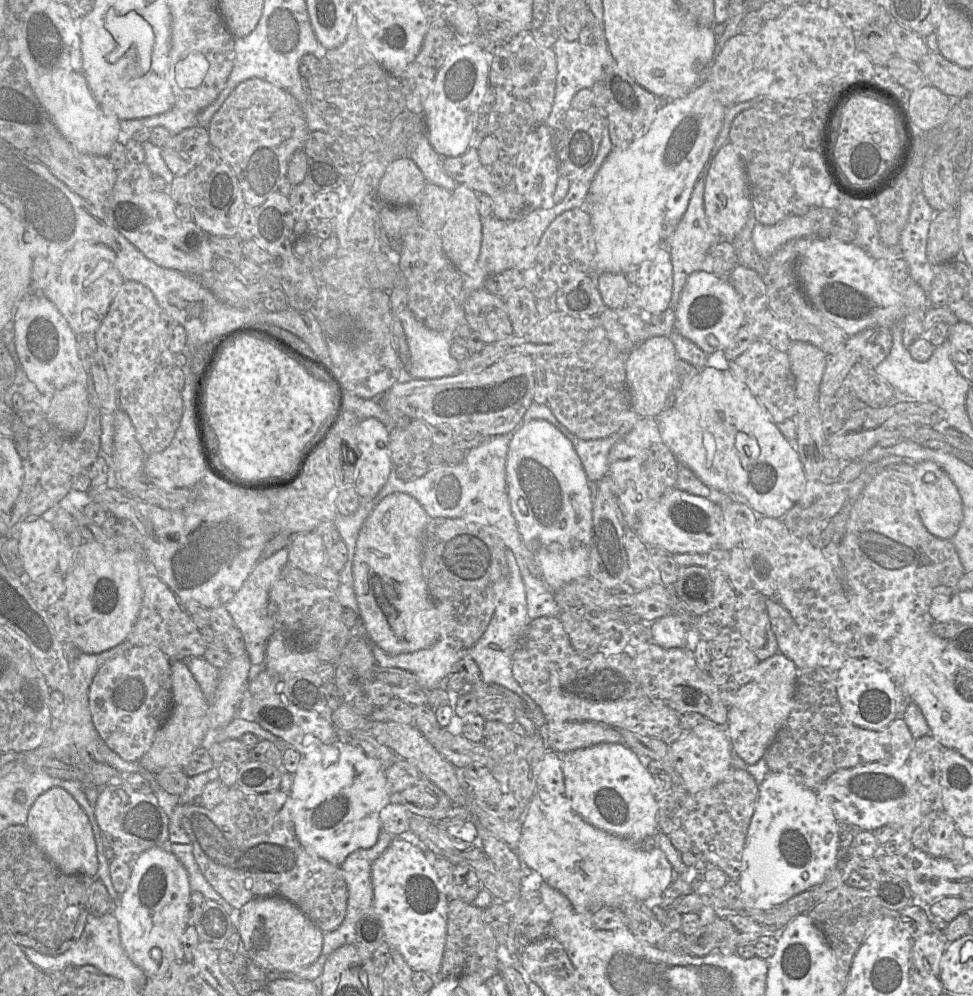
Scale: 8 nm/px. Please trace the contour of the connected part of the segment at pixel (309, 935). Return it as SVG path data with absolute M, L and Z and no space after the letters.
M257 897L246 903L240 909L237 932L250 958L266 971L300 971L322 953L324 932L283 897Z

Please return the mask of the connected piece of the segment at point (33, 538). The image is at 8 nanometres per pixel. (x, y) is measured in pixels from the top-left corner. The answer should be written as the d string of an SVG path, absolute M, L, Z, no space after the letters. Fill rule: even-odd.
M30 516L18 532L24 572L31 580L41 580L58 571L59 539L51 522Z

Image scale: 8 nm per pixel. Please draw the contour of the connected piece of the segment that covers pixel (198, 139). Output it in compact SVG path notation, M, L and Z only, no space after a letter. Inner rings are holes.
M196 125L173 135L160 149L173 175L185 176L202 162L211 148L208 128Z

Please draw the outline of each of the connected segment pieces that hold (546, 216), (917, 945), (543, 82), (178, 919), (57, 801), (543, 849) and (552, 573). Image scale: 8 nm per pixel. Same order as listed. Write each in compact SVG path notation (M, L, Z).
M603 119L603 134L597 156L588 169L577 179L570 182L569 190L562 201L550 208L530 208L524 215L515 220L501 220L493 215L481 218L481 248L474 270L463 277L464 301L474 291L483 288L488 277L506 269L526 271L535 265L537 246L549 224L564 211L580 208L586 204L586 197L596 173L611 152L613 146L609 136L607 121Z
M927 933L913 940L913 961L922 976L938 976L940 960L949 942Z
M529 30L514 34L509 42L489 57L489 86L493 89L495 103L488 114L488 134L497 139L502 154L515 157L526 135L533 128L546 123L554 100L556 77L556 55L553 48L538 44Z
M153 847L136 855L128 886L120 895L120 905L113 914L118 920L122 947L131 961L148 978L162 978L175 965L185 961L182 935L187 927L187 906L191 893L189 876L185 867L166 847Z
M53 787L41 794L29 810L26 827L36 845L61 872L96 878L98 859L91 824L79 803L65 789Z
M601 743L566 752L561 760L564 797L550 804L532 797L516 850L519 858L537 871L544 882L564 894L576 913L598 906L621 907L627 898L645 901L661 895L675 879L674 870L658 847L643 850L635 843L660 831L653 776L643 767L639 757L624 743Z
M546 420L522 422L510 437L506 486L523 544L537 559L550 589L556 591L571 581L588 577L592 493L569 439Z

